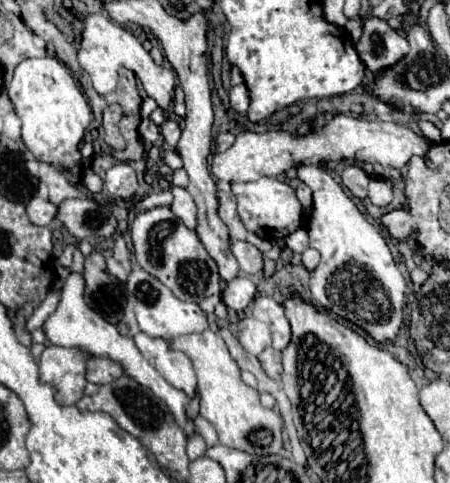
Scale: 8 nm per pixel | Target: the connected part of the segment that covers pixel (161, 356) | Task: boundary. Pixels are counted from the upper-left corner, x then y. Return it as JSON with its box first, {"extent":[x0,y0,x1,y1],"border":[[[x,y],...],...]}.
{"extent":[133,332,197,398],"border":[[[137,332],[133,340],[145,360],[149,360],[173,388],[183,390],[189,398],[195,396],[197,378],[191,360],[183,352],[169,350],[169,344],[163,338],[151,338],[143,332]]]}

